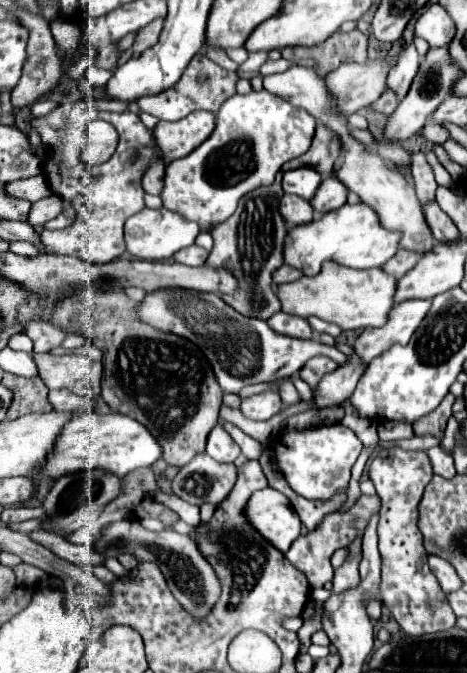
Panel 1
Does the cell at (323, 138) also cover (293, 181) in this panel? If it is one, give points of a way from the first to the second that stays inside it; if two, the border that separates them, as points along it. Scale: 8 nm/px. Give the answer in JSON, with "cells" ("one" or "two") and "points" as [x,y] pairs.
{"cells":"two","points":[[284,172],[307,166],[314,168],[314,170],[317,170],[324,176]]}

